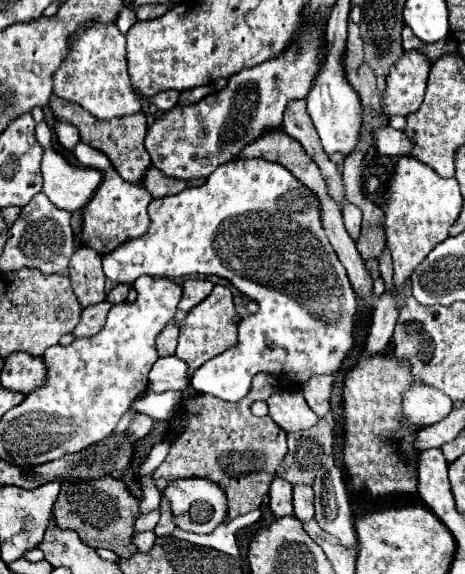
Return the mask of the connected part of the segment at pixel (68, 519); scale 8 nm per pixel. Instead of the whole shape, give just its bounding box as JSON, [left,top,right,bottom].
[53,476,139,558]

